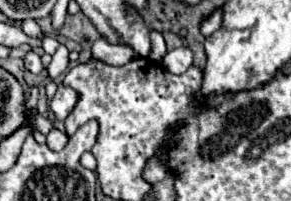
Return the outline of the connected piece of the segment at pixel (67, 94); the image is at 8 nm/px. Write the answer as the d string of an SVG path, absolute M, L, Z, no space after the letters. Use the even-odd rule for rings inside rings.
M59 84L55 98L51 100L51 112L55 114L55 118L63 122L75 108L75 104L77 104L77 92L73 92L73 88L65 84Z

